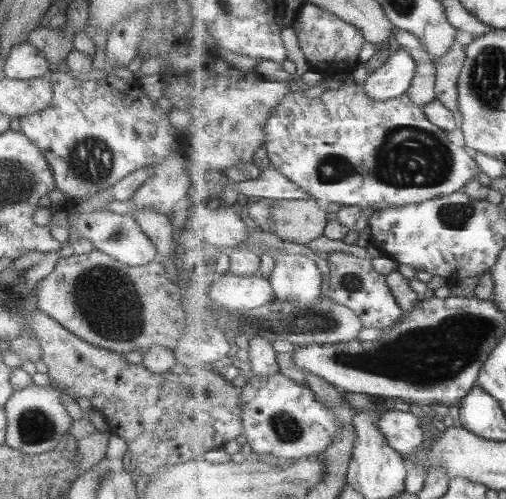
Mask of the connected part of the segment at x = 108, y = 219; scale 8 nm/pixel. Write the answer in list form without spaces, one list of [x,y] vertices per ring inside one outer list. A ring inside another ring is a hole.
[[[104,208],[90,213],[76,213],[73,227],[69,229],[72,236],[88,239],[94,250],[104,252],[127,266],[144,265],[154,260],[157,255],[154,244],[144,235],[130,213],[120,215]]]

